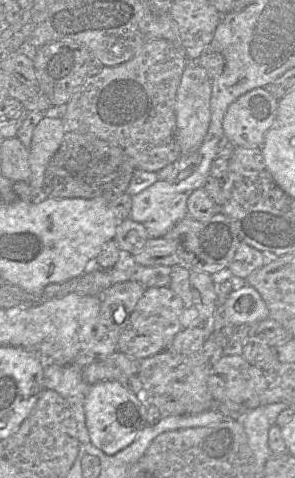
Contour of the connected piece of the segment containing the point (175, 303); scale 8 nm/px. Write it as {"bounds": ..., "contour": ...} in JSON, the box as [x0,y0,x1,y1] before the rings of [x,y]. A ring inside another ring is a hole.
{"bounds":[117,287,183,360],"contour":[[[170,287],[146,288],[121,332],[117,350],[137,360],[143,360],[166,350],[177,333],[182,330],[180,317],[183,310],[182,301]]]}

